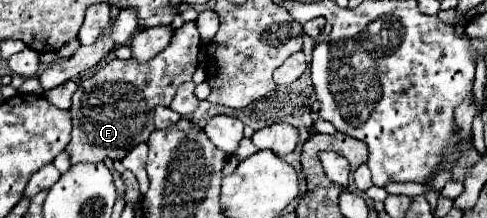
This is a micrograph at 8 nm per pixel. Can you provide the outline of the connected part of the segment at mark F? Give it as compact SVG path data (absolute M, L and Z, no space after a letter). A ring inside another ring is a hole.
M186 21L174 31L170 45L146 63L132 59L112 59L90 79L78 85L72 99L72 141L66 145L70 163L98 163L106 157L122 159L134 145L146 143L154 131L152 111L156 105L170 105L180 83L192 81L198 67L200 35L194 21Z

